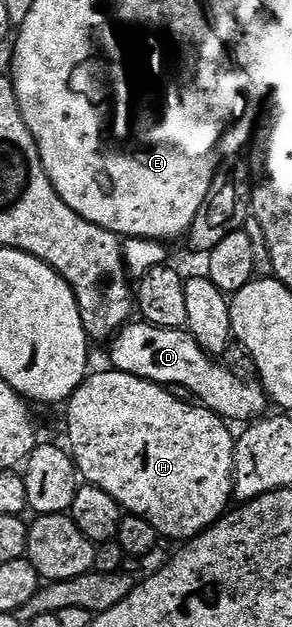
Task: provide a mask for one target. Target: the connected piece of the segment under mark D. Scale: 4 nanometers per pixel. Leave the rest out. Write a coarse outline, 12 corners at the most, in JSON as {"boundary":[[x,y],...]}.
{"boundary":[[130,323],[112,368],[178,385],[226,422],[266,412],[260,384],[217,365],[185,329]]}

